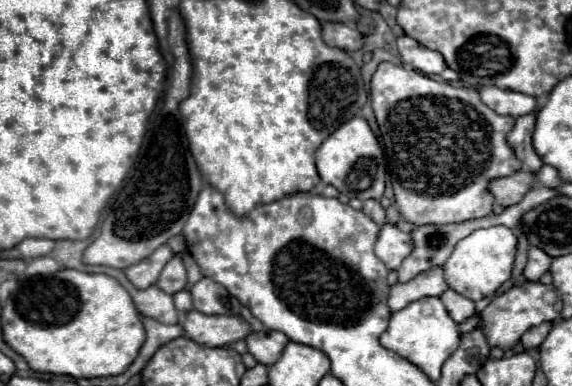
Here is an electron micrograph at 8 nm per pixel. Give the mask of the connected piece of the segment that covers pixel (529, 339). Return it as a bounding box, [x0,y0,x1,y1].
[520,322,553,350]

